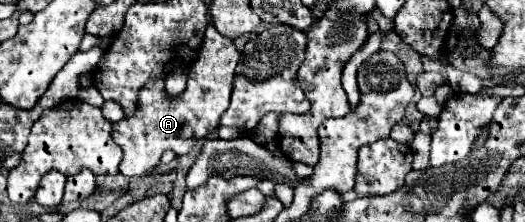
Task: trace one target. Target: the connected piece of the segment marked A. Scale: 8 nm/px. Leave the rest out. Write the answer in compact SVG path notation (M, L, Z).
M209 19L203 43L199 47L199 57L189 69L187 89L181 95L169 95L163 79L149 83L149 87L137 95L137 115L133 115L133 119L113 123L113 139L123 149L123 161L119 165L121 173L127 177L143 177L157 167L163 151L173 151L177 155L189 153L197 139L215 131L219 127L219 117L229 107L237 61L239 51L235 49L233 41L223 37L215 29L213 19Z

